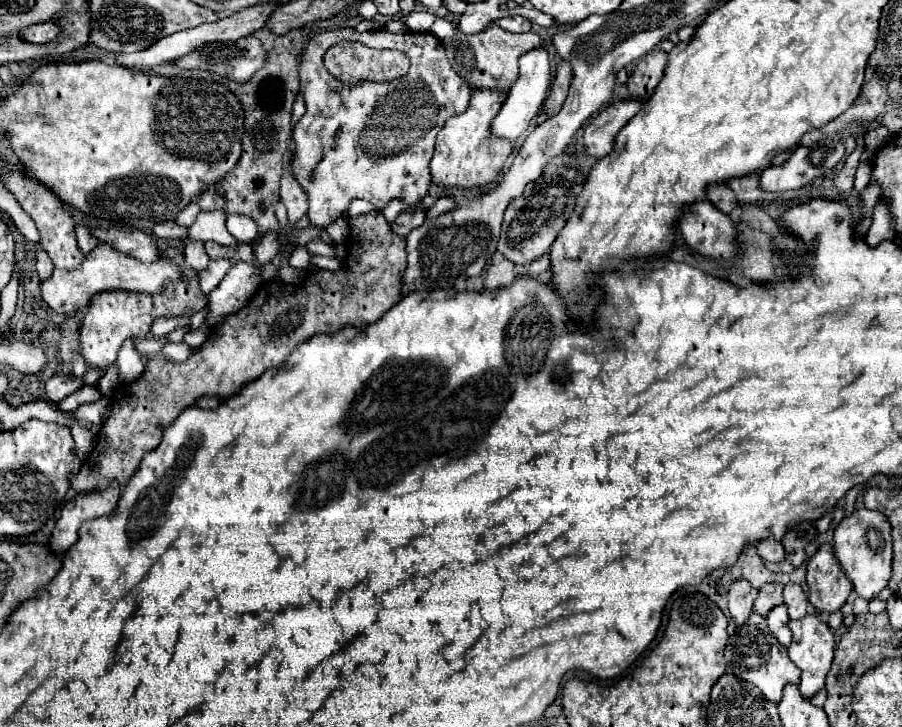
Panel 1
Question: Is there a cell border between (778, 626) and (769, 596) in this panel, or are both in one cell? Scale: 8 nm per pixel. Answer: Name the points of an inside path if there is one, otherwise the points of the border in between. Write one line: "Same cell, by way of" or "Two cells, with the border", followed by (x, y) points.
Two cells, with the border (766, 617), (769, 615), (769, 612), (773, 608), (776, 608), (777, 606), (784, 604)

